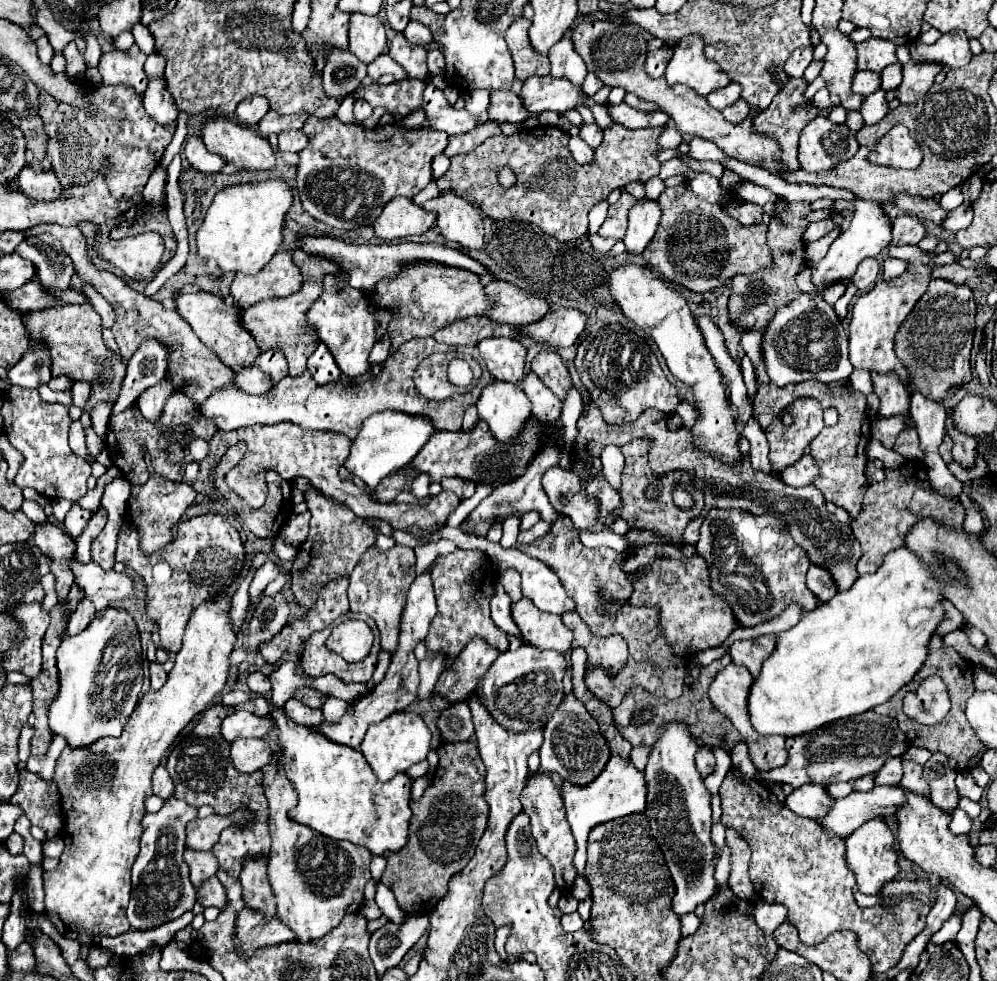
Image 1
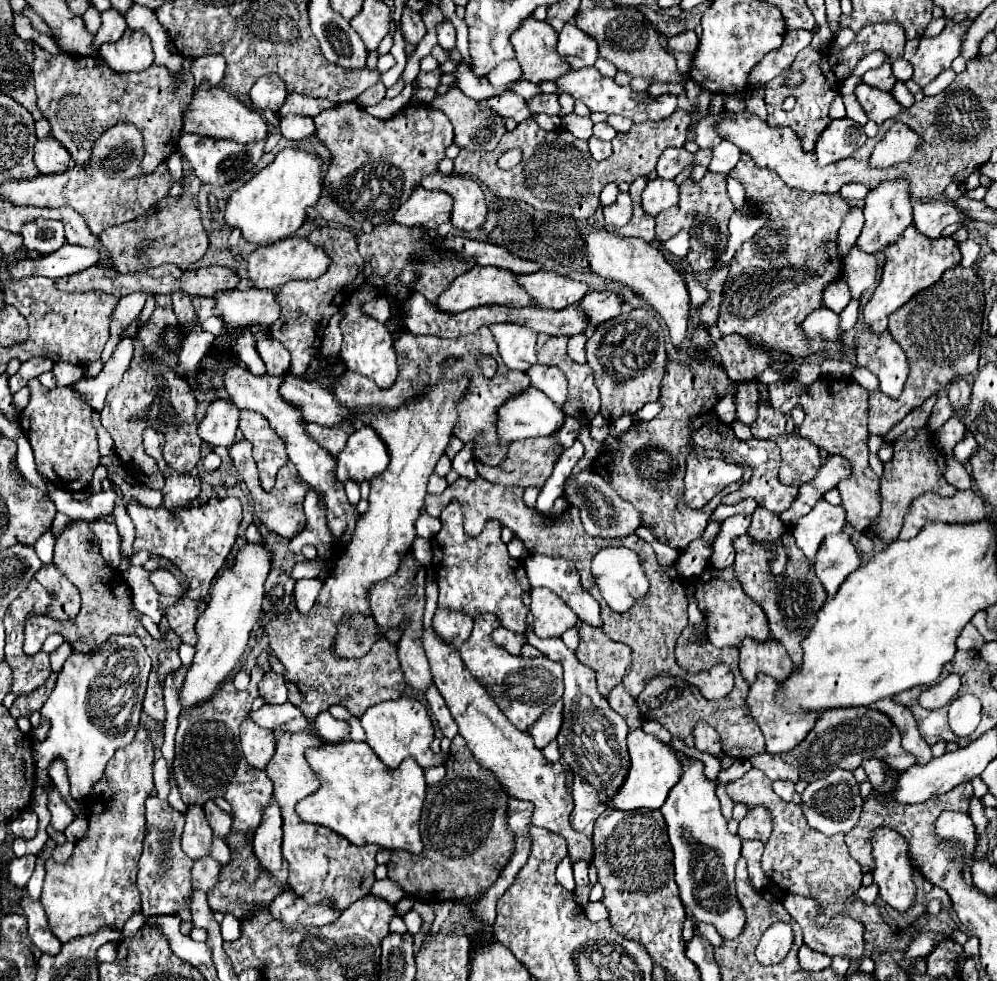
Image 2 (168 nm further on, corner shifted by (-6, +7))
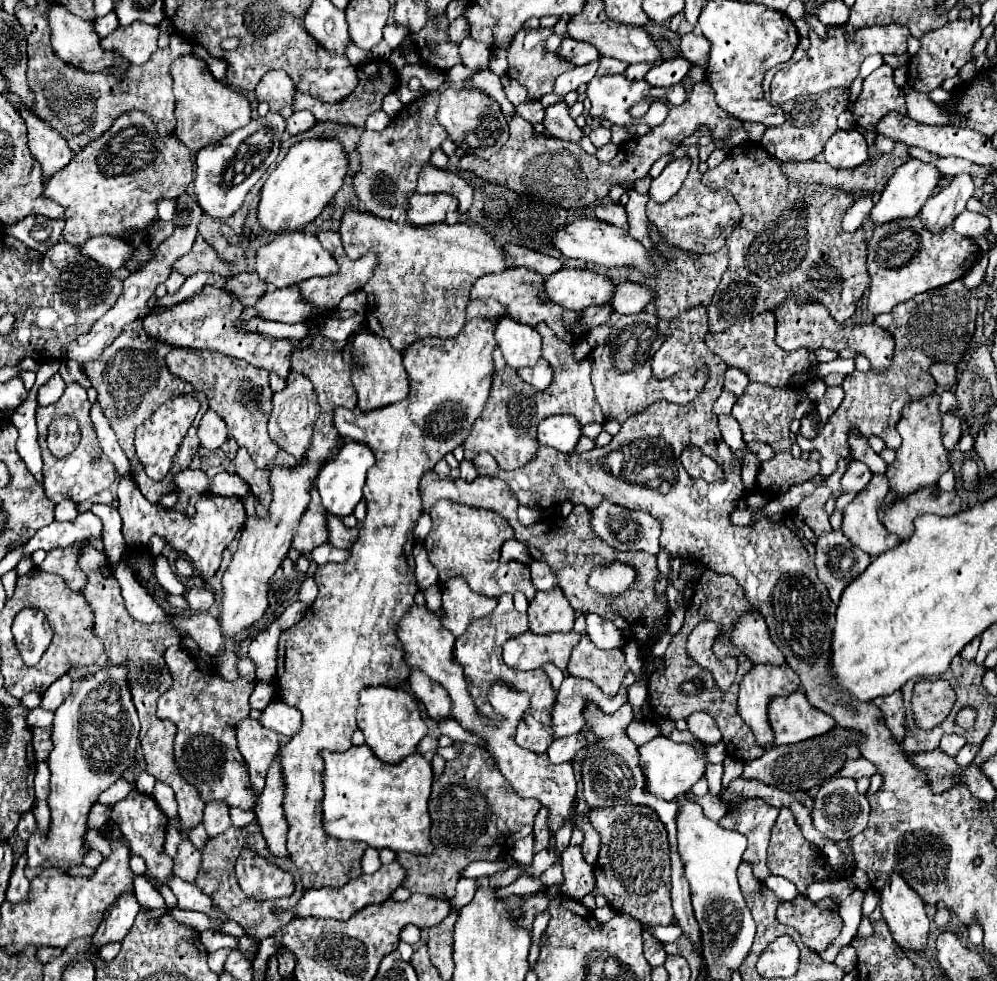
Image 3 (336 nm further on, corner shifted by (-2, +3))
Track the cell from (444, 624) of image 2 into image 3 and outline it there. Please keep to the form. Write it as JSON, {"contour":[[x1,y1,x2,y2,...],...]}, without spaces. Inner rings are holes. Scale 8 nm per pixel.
{"contour":[[451,577,449,581,441,583,441,589,442,607,445,607,445,617,441,623,455,637,459,637,473,619,485,617,497,605,497,597,473,592,461,577]]}

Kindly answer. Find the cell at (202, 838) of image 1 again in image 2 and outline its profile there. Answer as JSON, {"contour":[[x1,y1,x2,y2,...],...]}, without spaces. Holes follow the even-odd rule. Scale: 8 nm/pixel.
{"contour":[[207,801,203,805,203,811,205,811,205,817,213,829,213,835,215,837,227,837,229,829,231,829,231,815,221,811,213,801]]}

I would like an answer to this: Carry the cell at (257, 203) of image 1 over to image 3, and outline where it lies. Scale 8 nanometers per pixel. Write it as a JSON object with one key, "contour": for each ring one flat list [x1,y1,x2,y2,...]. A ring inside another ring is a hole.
{"contour":[[315,137,295,143,285,155,285,159,277,165,277,169,269,175,261,191,259,225,263,225,267,231,277,233,283,229,297,231,303,225,311,223,317,215,321,215,325,205,341,189,347,167,349,157,339,139]]}

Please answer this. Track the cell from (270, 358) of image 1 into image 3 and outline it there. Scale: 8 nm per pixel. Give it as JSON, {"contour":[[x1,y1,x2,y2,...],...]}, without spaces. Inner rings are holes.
{"contour":[[207,283,199,293,191,295,183,303,177,303,173,307,155,307,151,309,143,319,143,331,171,347,191,347,191,349,211,349,219,351,223,355,231,355,237,359,245,359,247,363,273,371,279,377,287,377,291,371,291,351,293,343,291,339,275,339,261,333,251,333,241,329,241,315,245,305,231,297,229,291,223,287,215,287]]}

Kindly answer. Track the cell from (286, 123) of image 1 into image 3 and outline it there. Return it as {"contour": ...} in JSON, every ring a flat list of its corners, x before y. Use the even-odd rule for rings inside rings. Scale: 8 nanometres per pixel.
{"contour":[[371,61,367,65,361,65,357,67,357,73,359,73,359,85,355,87,355,91,339,101,339,103,323,103,319,101,317,97,311,97,309,93,301,93,297,91,295,95,295,103,293,103,293,109,309,109,317,121,333,121,333,123,343,123,343,125,355,125,355,127,363,127,367,117,373,113,373,111,379,111,381,109,381,103,383,103,383,97,391,91,395,91,399,87,399,77,395,73,395,69,387,63,387,61]]}

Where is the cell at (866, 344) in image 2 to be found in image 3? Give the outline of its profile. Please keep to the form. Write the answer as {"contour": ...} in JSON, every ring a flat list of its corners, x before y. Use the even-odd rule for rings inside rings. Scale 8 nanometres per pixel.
{"contour":[[791,293,781,305,777,305,777,309,773,311,775,317,777,317,777,335,775,335,775,343,783,349,783,351,795,351,795,349,801,349,801,347,807,347,807,349,837,349,837,345,843,345,843,347,851,347,859,353,863,353,873,369,887,369,887,365,891,363,891,357,893,357,893,337,877,327,875,323,867,323,867,325,837,325,833,321,833,317,829,315,829,311,825,309,825,305,821,305,819,301,799,301,795,293]]}

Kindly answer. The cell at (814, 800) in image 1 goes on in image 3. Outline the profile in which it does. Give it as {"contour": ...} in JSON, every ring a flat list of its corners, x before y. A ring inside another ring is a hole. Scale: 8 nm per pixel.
{"contour":[[849,779,825,781,821,789,817,791,817,795,813,797,813,801,815,801,815,807,811,811,811,817,813,817,815,829,825,833,829,839,849,841,851,837,855,837,867,827,867,817,869,817,871,807,869,807,867,797,857,791,855,781,849,781]]}

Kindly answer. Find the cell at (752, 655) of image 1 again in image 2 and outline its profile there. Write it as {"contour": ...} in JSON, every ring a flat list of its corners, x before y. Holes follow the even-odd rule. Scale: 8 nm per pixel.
{"contour":[[745,637,739,647,739,669,747,683,753,683,757,673,767,673,777,681,783,681,783,677,793,671,793,663,775,639,761,643,753,637]]}

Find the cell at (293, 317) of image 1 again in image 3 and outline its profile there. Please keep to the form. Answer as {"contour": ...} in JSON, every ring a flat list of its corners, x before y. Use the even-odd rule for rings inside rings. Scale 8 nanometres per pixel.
{"contour":[[325,231,325,233,317,233,317,237,319,237,321,245,323,245,323,247,325,247,325,249,327,249,335,259,337,259,337,263,339,263,339,271,337,271,335,275,315,277,315,279,303,281,303,283,301,283,301,293,303,293,303,299,305,299,305,301,309,301,309,303,317,305,317,307,321,309,321,313,323,313,323,315,327,315,327,313,331,313,331,311,339,305,339,301,341,301,347,293,353,293,353,291,357,291,357,289,363,289,363,285,371,279,373,269,377,267,377,255,375,255,373,251,369,251,369,253,367,253,367,255,363,255,361,259,351,261,351,259,347,257,345,249,343,249,343,243,341,243,339,233]]}

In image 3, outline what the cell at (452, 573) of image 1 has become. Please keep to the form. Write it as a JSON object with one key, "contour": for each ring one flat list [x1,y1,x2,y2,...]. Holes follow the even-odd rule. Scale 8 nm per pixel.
{"contour":[[441,499,429,511,433,529,423,541,423,547,429,553,429,561,439,569,439,581,449,577,463,577,475,593,499,597,503,593,525,593,531,601,536,590,531,583,529,567,517,561,501,563,501,547,505,541,515,539,513,527,495,511,483,507,459,505,449,499]]}

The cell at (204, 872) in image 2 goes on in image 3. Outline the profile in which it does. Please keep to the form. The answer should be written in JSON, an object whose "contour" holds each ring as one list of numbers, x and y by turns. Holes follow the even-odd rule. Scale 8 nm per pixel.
{"contour":[[181,839,179,847,177,847,177,855,173,857,173,873,177,877,193,883,199,867,201,867,201,851,195,849,189,839]]}

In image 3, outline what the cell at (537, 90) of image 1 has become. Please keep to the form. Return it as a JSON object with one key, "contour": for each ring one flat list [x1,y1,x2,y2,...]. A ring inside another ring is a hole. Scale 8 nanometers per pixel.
{"contour":[[623,73,621,75,605,75,605,77,593,77,587,87,587,97,591,99,591,117,605,117,607,121,615,125,635,125,639,123,629,115,631,105,645,97,665,97,669,103,681,103,685,99,685,87,683,85,673,85,673,87,651,87,645,79,641,81,629,81]]}

